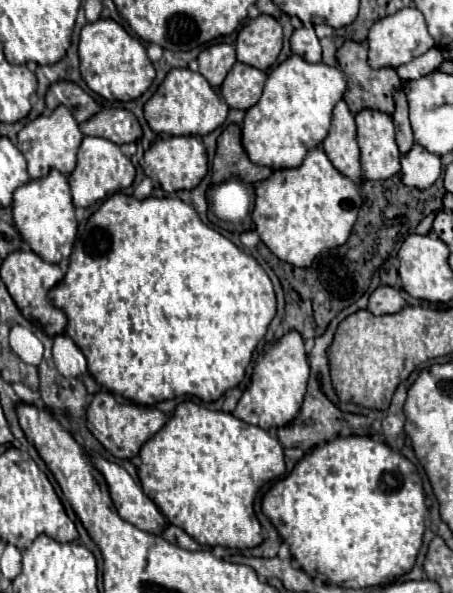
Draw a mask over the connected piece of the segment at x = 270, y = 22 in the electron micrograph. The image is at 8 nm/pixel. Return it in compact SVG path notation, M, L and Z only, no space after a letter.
M266 14L248 20L236 38L238 60L258 70L270 68L282 50L282 26Z

